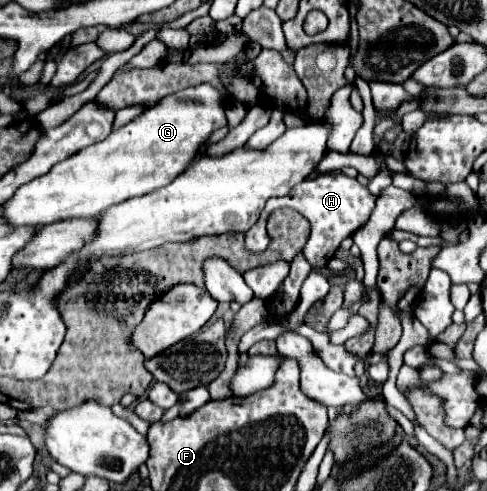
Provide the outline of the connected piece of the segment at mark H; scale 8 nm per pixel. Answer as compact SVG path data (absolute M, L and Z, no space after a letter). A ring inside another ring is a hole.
M326 172L318 176L306 178L302 184L296 184L288 196L284 198L270 198L266 208L262 210L258 222L246 232L246 248L252 252L260 252L268 246L268 234L266 234L266 220L276 208L294 208L298 210L308 222L310 222L310 238L304 246L304 254L312 268L322 268L328 264L328 260L338 250L340 242L354 234L360 226L366 224L372 208L374 208L376 196L368 192L366 186L360 186L356 178L344 176L342 172Z

